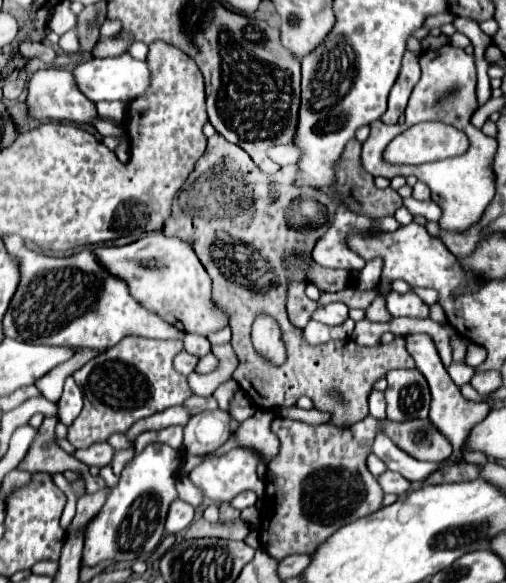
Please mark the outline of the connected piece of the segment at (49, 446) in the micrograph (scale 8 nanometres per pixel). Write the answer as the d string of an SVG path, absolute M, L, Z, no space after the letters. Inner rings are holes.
M44 418L32 446L28 448L26 456L18 464L18 470L26 470L32 474L34 472L56 474L56 472L66 472L66 470L88 472L86 464L80 464L80 460L72 458L56 444L56 434L54 434L56 422L58 422L56 418Z

